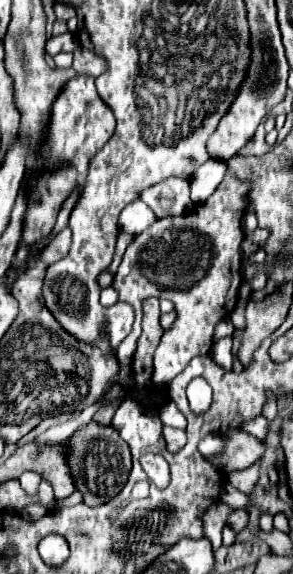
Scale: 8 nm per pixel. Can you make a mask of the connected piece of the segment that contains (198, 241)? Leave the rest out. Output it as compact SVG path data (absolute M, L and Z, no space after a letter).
M226 170L224 180L204 204L198 204L196 210L184 216L154 220L154 224L138 234L126 248L120 268L114 274L112 288L118 292L120 302L134 308L136 318L132 332L118 346L118 360L130 362L136 350L142 322L142 298L170 298L177 314L173 325L164 331L155 353L152 381L157 386L167 387L174 376L186 368L190 358L210 352L214 326L230 312L230 304L232 308L236 304L232 302L232 286L234 280L240 280L240 244L244 240L240 224L250 188L250 182Z

